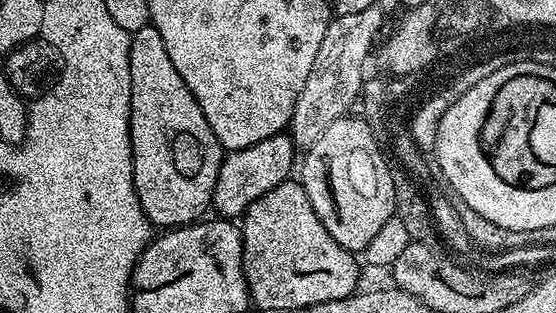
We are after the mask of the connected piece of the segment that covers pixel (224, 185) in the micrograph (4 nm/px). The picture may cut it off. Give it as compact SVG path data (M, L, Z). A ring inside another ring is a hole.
M282 132L275 136L267 136L267 140L259 140L259 144L251 144L251 148L234 150L226 153L221 159L219 176L213 189L212 209L218 210L220 217L225 220L237 220L245 213L245 209L259 196L271 192L279 184L290 181L295 163L299 158L298 147L294 146L288 133Z

